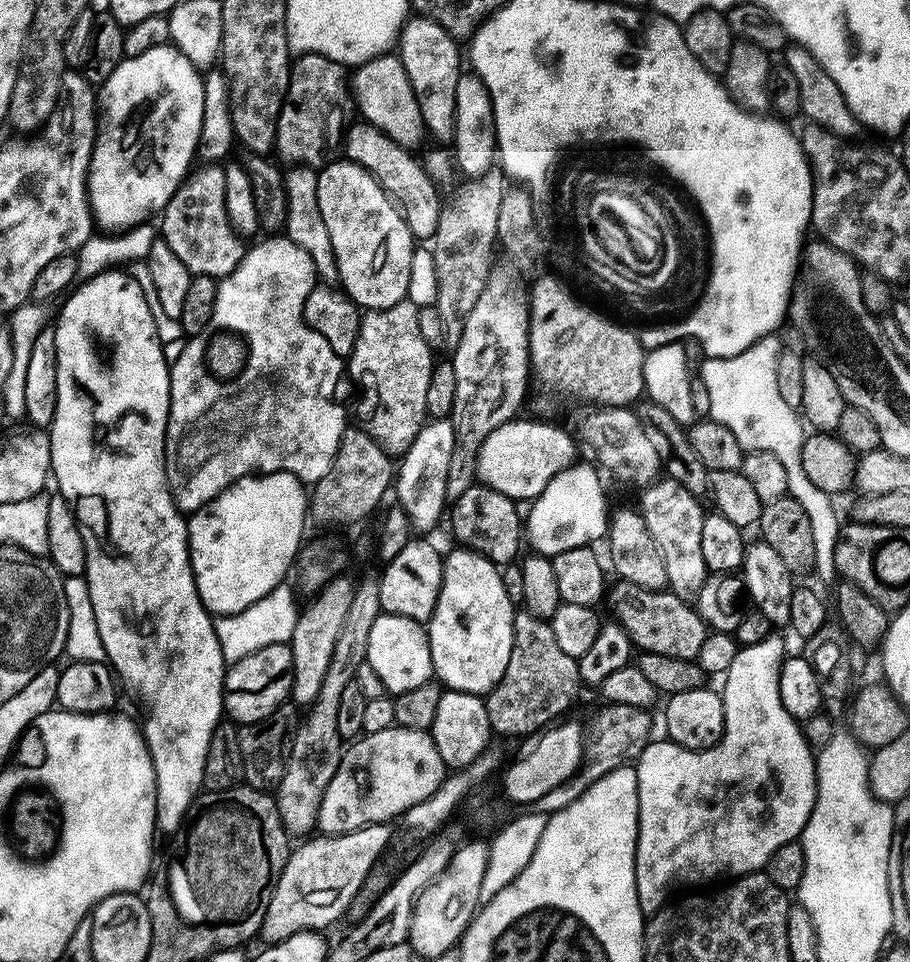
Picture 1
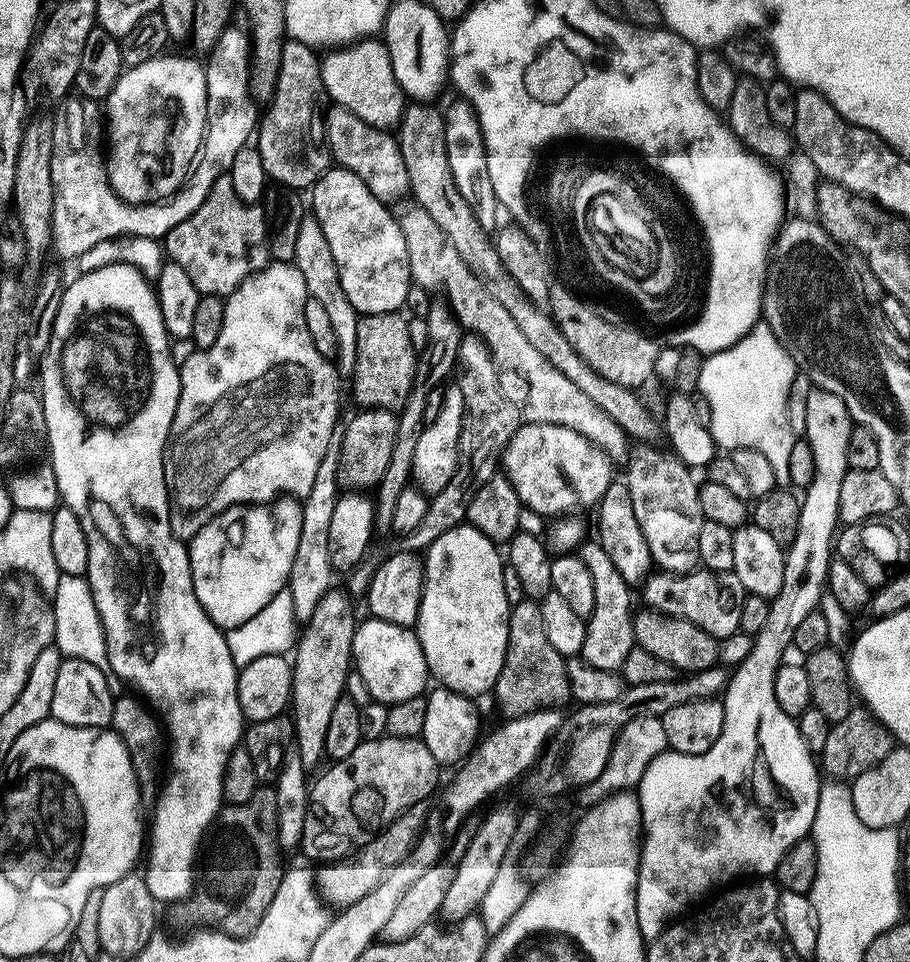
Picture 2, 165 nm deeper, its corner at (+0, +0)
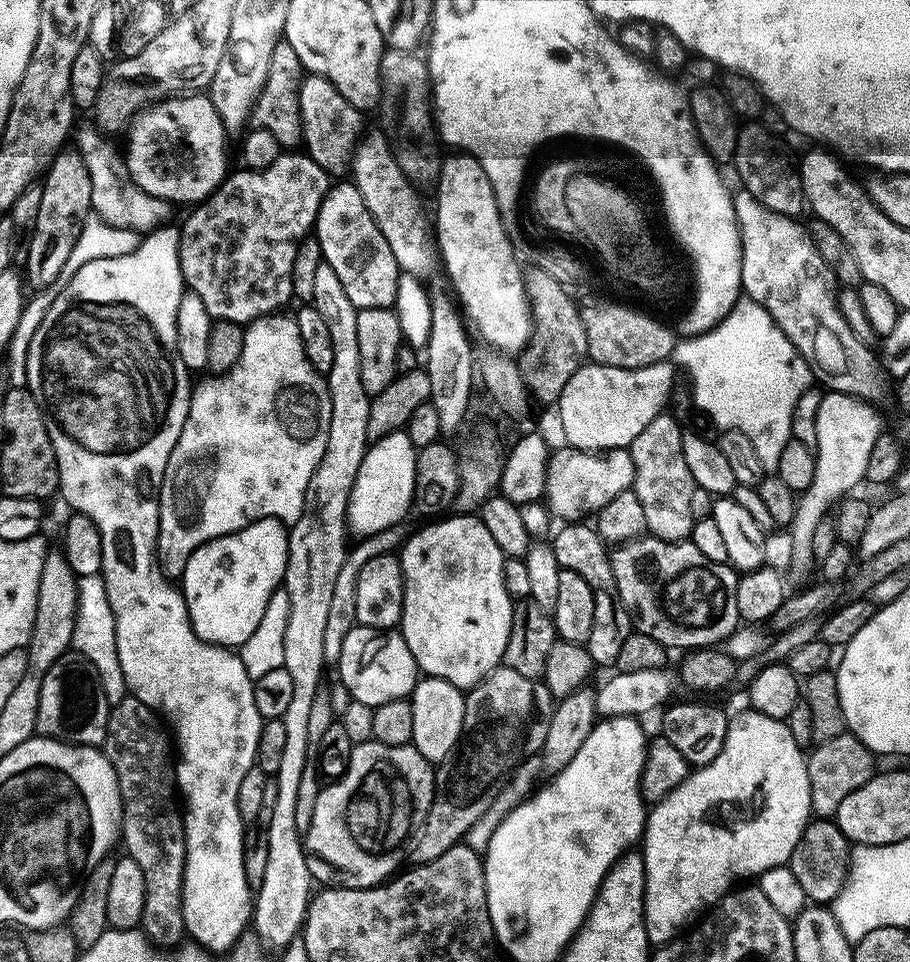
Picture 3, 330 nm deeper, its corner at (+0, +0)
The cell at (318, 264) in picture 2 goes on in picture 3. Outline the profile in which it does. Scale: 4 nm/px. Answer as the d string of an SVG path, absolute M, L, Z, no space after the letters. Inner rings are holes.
M321 262L314 272L314 294L310 304L318 310L318 314L322 314L330 330L330 343L334 345L334 366L330 366L326 374L332 407L330 434L326 438L326 454L322 454L322 462L318 462L318 470L310 478L304 512L291 525L288 534L288 565L282 588L290 598L290 618L286 618L286 642L282 642L282 650L283 668L286 674L290 674L294 698L282 718L286 726L286 750L282 754L282 766L278 766L274 773L274 795L270 800L272 817L266 823L266 870L264 880L254 896L254 928L256 924L257 930L270 943L281 946L289 945L295 934L297 937L301 931L304 917L308 915L310 893L314 888L313 878L306 866L302 829L296 825L298 785L302 770L306 770L306 726L310 722L310 706L314 706L314 698L321 687L320 670L325 661L324 635L330 597L334 595L334 582L338 582L338 570L342 570L346 555L347 502L369 441L366 422L370 397L360 377L358 309L350 298L346 298L346 290L342 290L342 282L338 282L338 274L334 274L329 264Z

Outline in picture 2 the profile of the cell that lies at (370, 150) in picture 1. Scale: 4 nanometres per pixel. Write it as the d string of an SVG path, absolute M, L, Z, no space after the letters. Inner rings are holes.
M332 106L324 118L324 139L331 159L339 167L358 174L379 200L386 202L394 194L408 192L406 164L402 162L400 144L391 131L368 124L348 108Z

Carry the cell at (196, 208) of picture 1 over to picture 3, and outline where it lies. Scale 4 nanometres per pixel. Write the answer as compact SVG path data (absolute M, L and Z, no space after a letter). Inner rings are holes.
M281 154L264 172L239 170L227 177L220 187L191 209L180 229L180 269L187 291L202 298L213 320L229 320L246 326L259 316L271 313L272 304L260 300L272 292L292 274L292 262L296 256L298 238L304 230L315 225L316 215L324 193L330 187L329 177L307 154Z

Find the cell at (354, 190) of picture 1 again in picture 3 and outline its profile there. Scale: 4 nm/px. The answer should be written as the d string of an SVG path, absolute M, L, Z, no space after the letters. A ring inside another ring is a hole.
M336 182L324 193L314 225L314 239L320 243L323 263L329 264L346 290L346 298L361 308L392 308L396 303L402 275L390 242L378 230L376 219L366 210L366 202L355 183Z

